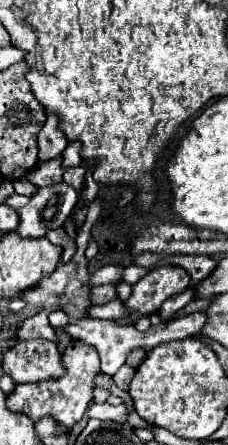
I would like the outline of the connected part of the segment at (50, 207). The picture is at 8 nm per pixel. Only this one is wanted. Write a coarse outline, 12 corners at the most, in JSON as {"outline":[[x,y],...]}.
{"outline":[[68,184],[40,188],[18,208],[16,234],[42,238],[78,202]]}

